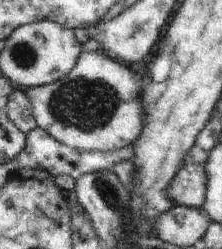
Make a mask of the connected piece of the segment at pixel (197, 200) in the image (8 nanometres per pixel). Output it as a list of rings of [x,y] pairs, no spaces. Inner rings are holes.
[[[184,162],[184,166],[176,172],[175,178],[172,178],[172,182],[168,184],[166,194],[175,205],[202,208],[206,182],[204,164]]]

